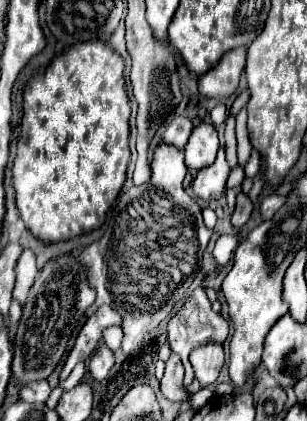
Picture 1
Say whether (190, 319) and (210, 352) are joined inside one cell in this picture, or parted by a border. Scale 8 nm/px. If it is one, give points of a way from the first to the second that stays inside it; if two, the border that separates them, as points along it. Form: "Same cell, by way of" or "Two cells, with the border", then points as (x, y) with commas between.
Two cells, with the border (195, 380), (194, 370), (192, 370), (192, 365), (189, 361), (193, 349), (211, 341), (223, 344)

